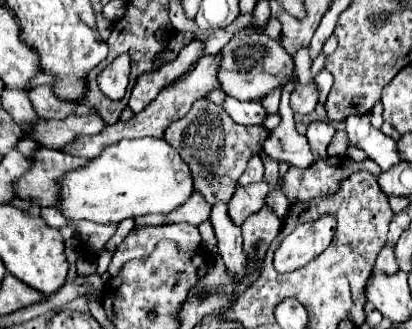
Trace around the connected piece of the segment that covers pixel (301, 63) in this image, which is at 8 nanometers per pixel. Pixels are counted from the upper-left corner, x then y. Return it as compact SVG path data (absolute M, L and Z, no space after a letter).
M309 46L301 48L294 57L295 72L298 75L298 81L304 85L313 80L311 75L312 61L309 55Z

